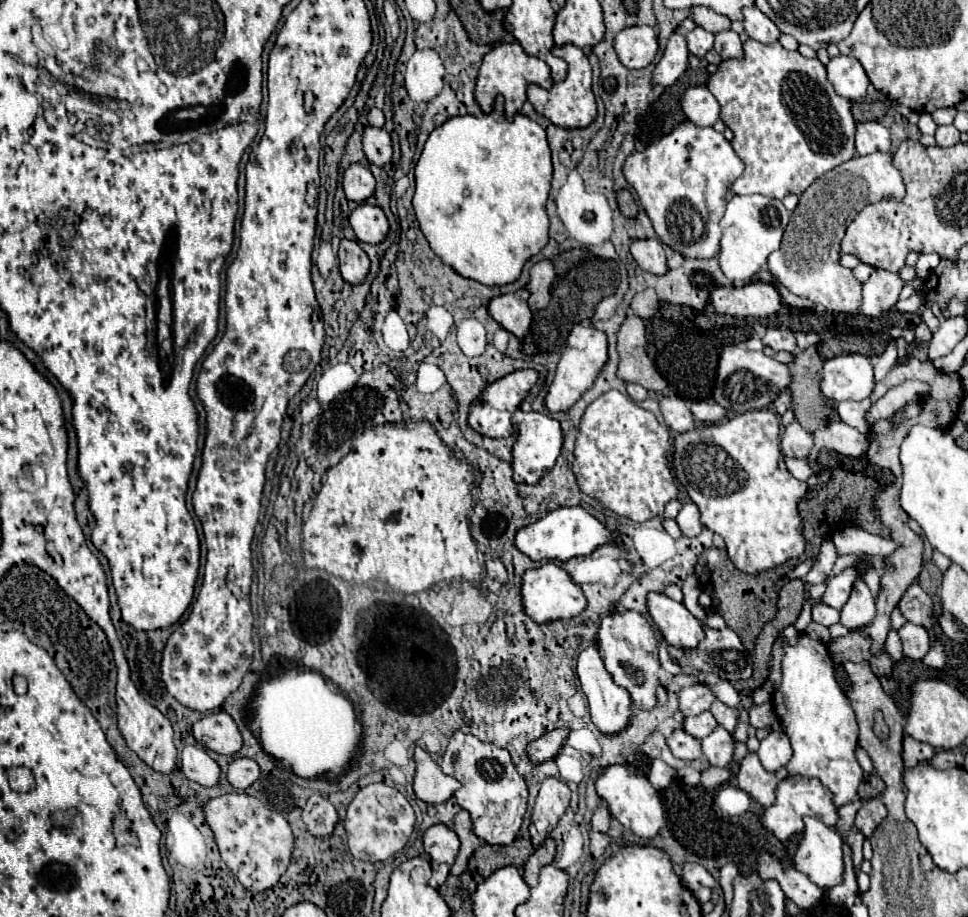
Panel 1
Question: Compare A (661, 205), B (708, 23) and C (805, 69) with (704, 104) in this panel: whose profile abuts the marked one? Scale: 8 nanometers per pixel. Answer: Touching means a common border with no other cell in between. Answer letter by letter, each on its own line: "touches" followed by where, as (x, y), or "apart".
A: touches (697, 124)
B: apart
C: touches (714, 98)

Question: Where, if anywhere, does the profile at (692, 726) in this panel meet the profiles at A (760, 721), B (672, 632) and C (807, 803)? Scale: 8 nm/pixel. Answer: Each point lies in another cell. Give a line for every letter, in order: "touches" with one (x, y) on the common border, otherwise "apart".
A: apart
B: apart
C: apart

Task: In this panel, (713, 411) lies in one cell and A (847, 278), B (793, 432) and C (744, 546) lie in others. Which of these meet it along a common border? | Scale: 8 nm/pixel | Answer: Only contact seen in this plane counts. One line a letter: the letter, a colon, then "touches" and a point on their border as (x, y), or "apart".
A: apart
B: apart
C: touches (714, 422)

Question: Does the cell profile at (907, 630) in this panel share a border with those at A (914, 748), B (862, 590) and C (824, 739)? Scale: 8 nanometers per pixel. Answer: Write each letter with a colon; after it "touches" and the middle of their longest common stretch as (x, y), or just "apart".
A: apart
B: apart
C: apart

